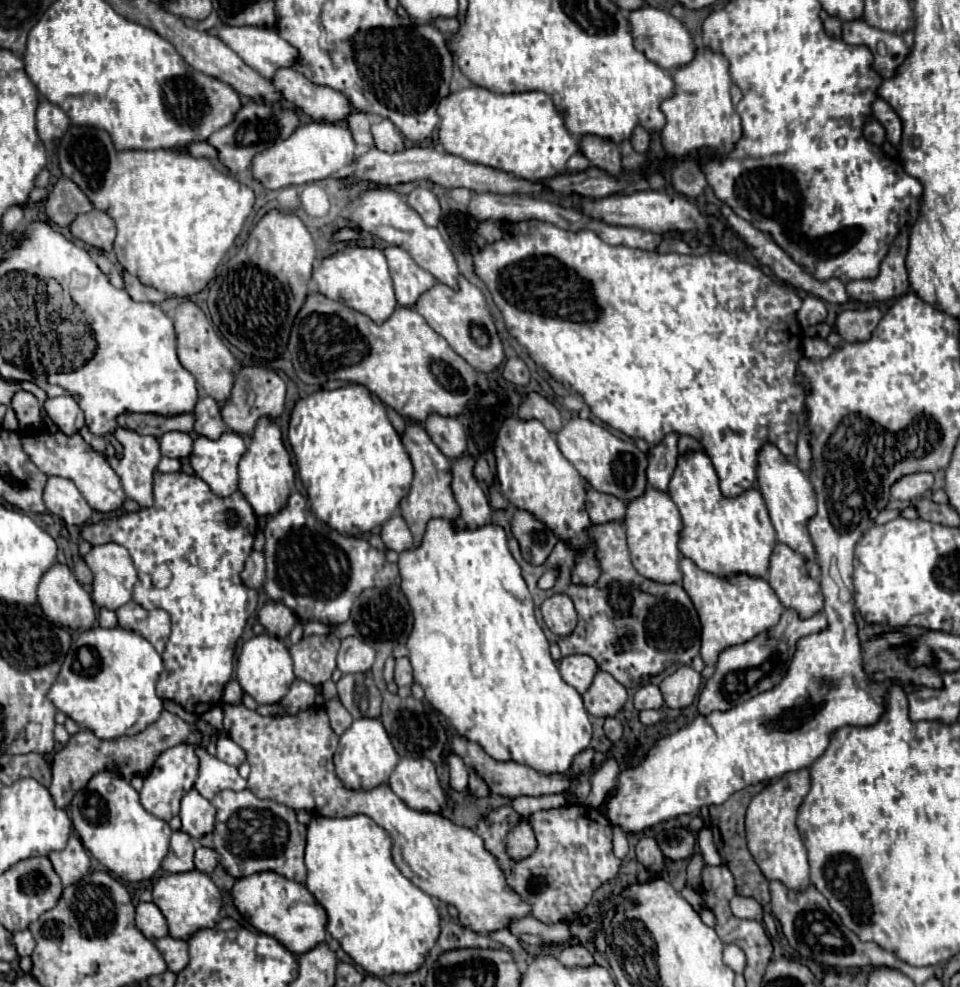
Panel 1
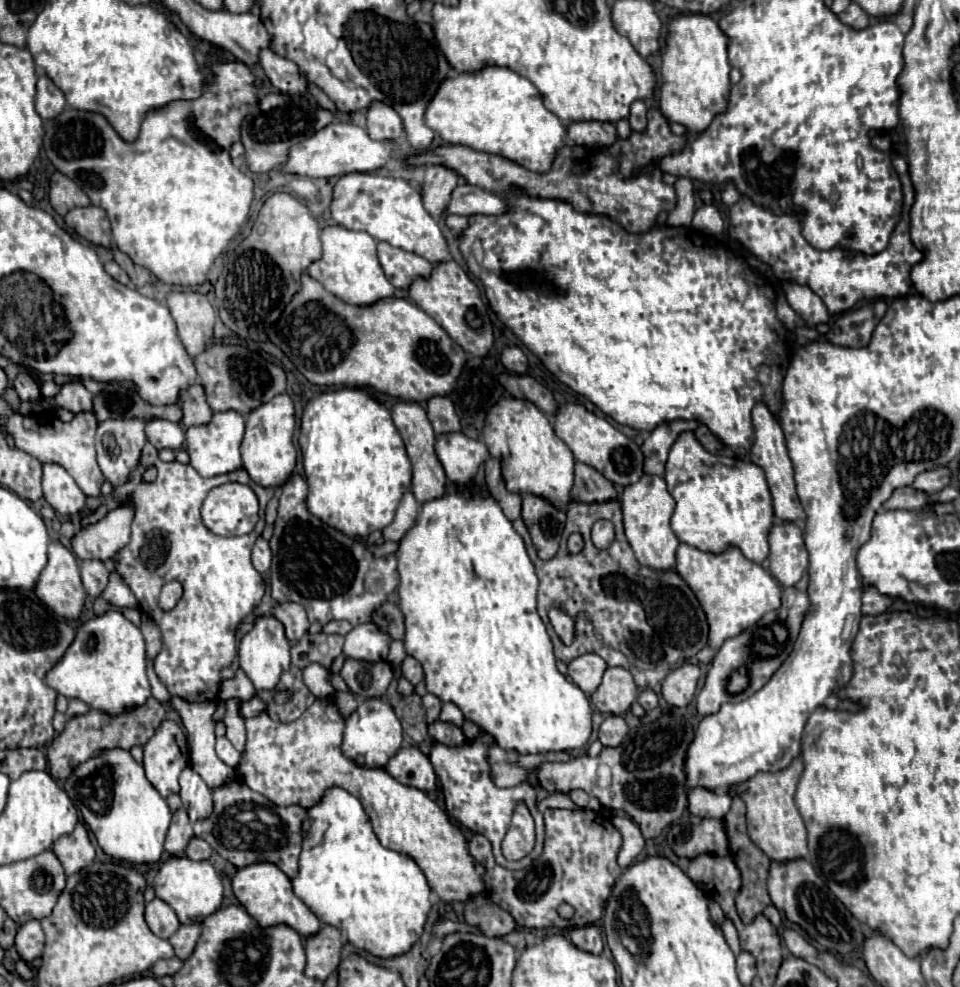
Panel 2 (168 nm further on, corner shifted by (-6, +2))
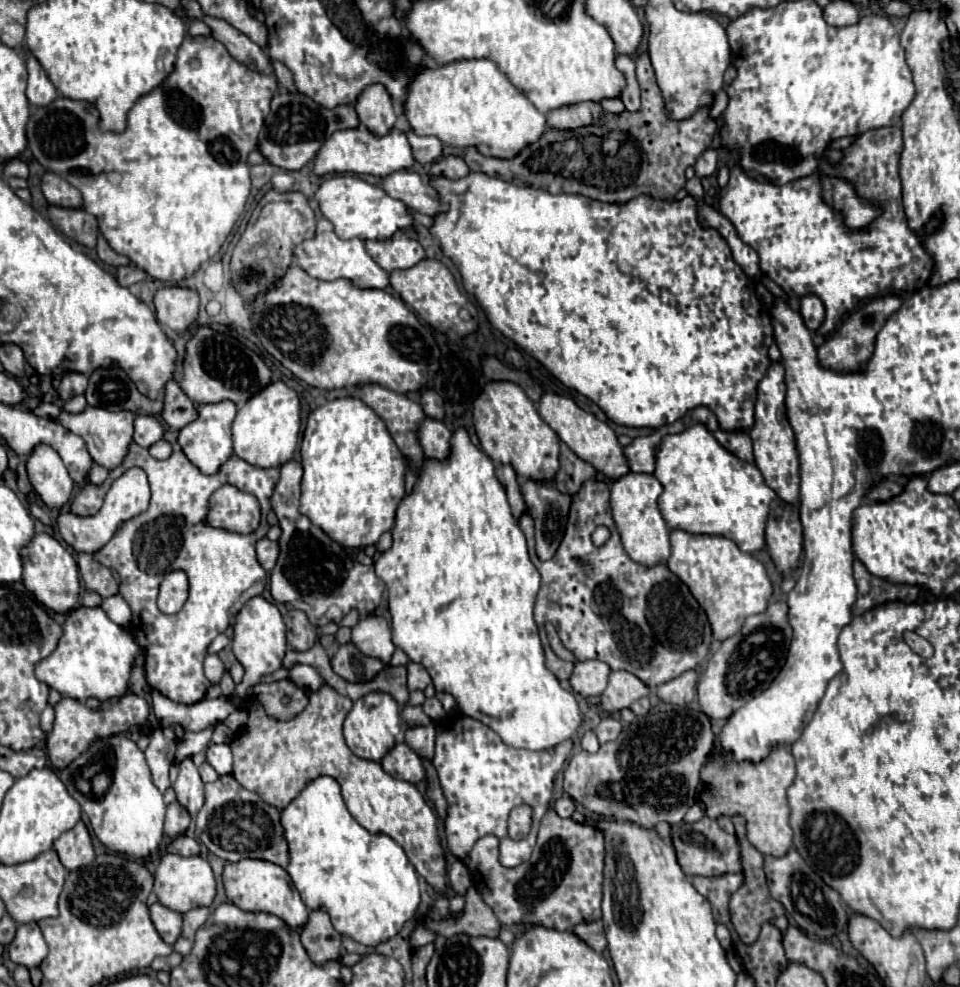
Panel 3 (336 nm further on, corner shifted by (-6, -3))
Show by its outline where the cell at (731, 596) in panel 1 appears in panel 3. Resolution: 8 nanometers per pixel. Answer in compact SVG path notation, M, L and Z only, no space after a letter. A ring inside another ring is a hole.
M681 529L673 531L671 533L671 557L667 561L667 567L691 589L693 597L699 601L701 609L707 613L707 619L713 629L713 639L717 641L725 641L727 637L735 635L743 627L749 615L763 613L767 609L769 597L773 595L773 585L767 577L765 567L755 557L751 557L749 553L743 553L731 539L725 539L725 537L691 535Z

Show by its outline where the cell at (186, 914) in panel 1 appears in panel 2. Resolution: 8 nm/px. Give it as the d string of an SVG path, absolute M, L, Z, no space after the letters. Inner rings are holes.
M171 856L169 860L165 860L161 864L161 868L153 880L153 888L155 888L157 898L167 902L175 910L177 918L183 924L189 924L189 922L195 922L195 920L209 916L223 902L221 878L209 860L189 860L189 858Z

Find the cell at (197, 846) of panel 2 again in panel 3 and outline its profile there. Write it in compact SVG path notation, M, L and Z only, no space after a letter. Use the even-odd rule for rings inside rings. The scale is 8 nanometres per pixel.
M181 835L181 837L177 837L177 839L173 839L171 841L171 845L169 845L169 853L175 853L175 855L181 855L181 857L193 857L193 855L199 855L199 843L197 843L197 839L193 839L193 837L187 837L187 835Z

